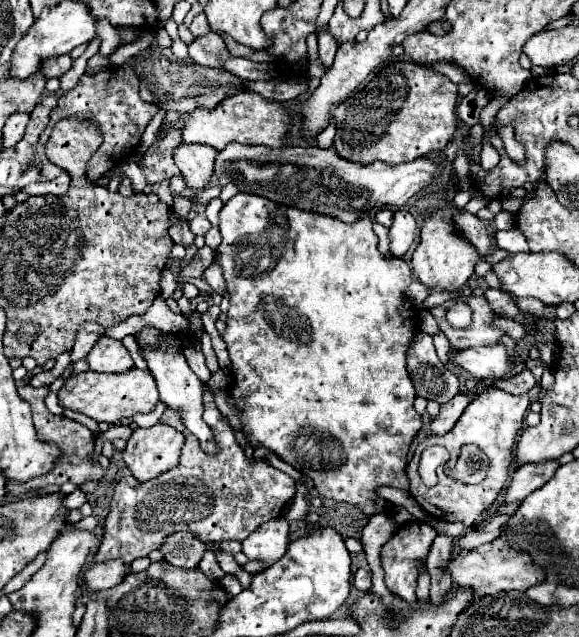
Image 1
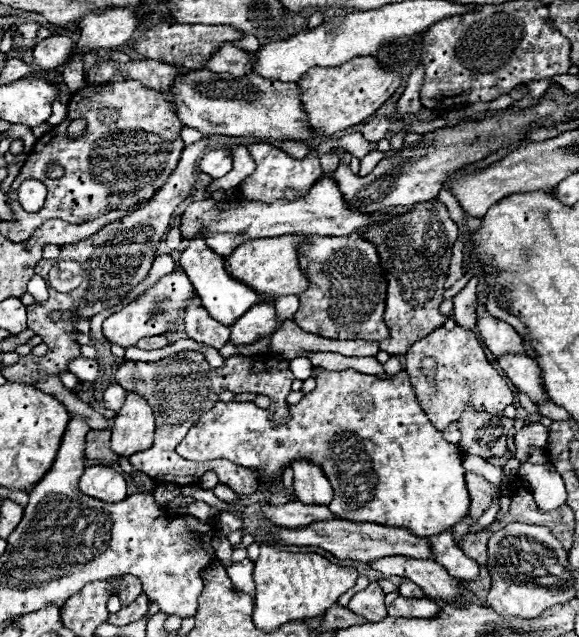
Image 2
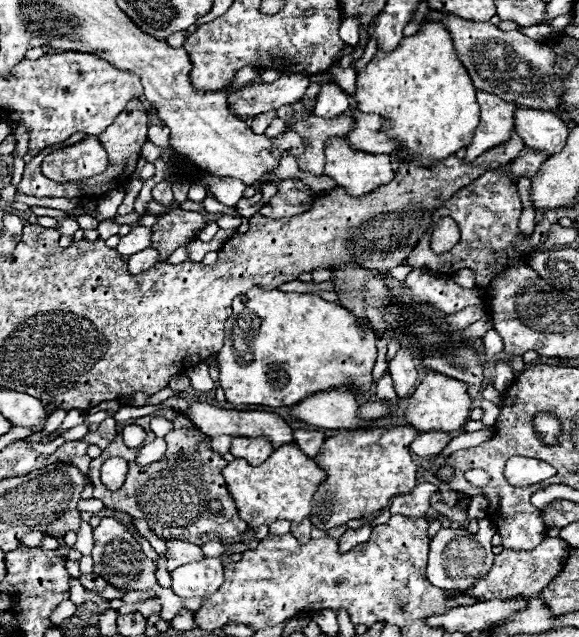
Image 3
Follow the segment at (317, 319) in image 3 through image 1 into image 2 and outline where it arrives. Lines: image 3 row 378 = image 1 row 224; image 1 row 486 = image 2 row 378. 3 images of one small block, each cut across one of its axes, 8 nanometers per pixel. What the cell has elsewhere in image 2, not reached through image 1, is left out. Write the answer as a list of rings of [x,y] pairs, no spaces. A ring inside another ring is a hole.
[[[354,368],[340,372],[322,370],[316,376],[316,390],[304,394],[296,406],[290,406],[290,420],[282,426],[274,426],[268,412],[252,402],[218,402],[196,422],[176,451],[183,458],[196,462],[222,458],[246,468],[256,468],[260,472],[260,482],[266,482],[278,470],[288,468],[294,458],[304,456],[306,460],[320,464],[332,482],[334,500],[328,508],[336,518],[408,528],[418,538],[438,536],[468,518],[470,496],[464,484],[466,470],[462,468],[462,452],[458,446],[446,442],[442,432],[436,430],[420,410],[406,372],[396,374],[392,380],[380,380],[376,376],[360,374]],[[352,492],[368,494],[362,496],[366,502],[352,508],[352,504],[356,504]]]

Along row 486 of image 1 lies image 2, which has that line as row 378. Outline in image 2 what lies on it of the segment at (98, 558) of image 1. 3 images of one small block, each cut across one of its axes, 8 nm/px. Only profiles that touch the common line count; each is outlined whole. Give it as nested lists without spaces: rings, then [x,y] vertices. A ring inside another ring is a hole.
[[[182,350],[182,352],[170,354],[168,358],[162,358],[162,360],[156,360],[156,362],[134,362],[134,360],[126,360],[116,370],[116,382],[120,386],[124,386],[128,392],[136,392],[138,396],[142,396],[150,404],[150,408],[154,412],[154,420],[156,420],[156,436],[154,436],[152,448],[146,450],[146,452],[140,452],[136,456],[130,456],[130,464],[136,470],[148,474],[156,482],[172,482],[172,484],[180,484],[180,486],[196,484],[202,474],[214,470],[219,483],[232,488],[238,494],[254,494],[258,490],[258,472],[254,468],[250,470],[250,468],[232,464],[232,462],[224,459],[200,463],[190,462],[190,460],[184,460],[182,456],[176,454],[176,446],[182,442],[182,438],[188,434],[188,430],[198,422],[198,418],[204,412],[208,412],[208,410],[214,408],[214,404],[220,400],[220,394],[222,392],[256,392],[256,394],[264,394],[264,396],[268,396],[272,400],[272,404],[267,408],[272,417],[272,422],[276,422],[276,424],[286,422],[288,420],[286,396],[290,394],[290,386],[294,382],[294,376],[290,372],[290,362],[280,360],[280,358],[262,360],[258,356],[232,356],[232,358],[226,358],[226,366],[224,368],[212,368],[204,360],[204,354],[202,352],[198,352],[198,350]]]

